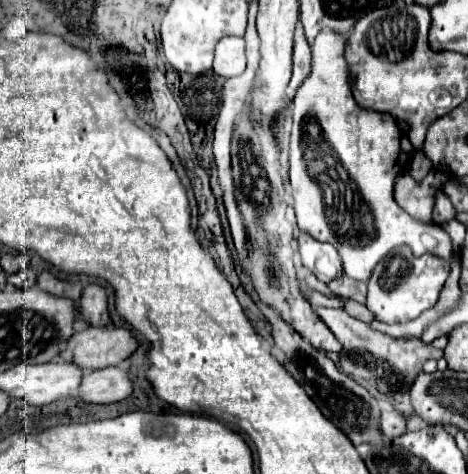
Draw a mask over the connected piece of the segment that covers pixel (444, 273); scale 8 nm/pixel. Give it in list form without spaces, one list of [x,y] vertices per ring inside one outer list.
[[[406,246],[392,250],[378,266],[374,268],[368,280],[368,300],[366,306],[386,324],[410,322],[418,318],[424,310],[432,308],[444,288],[444,282],[450,274],[450,264],[444,258],[434,254],[414,256]]]

